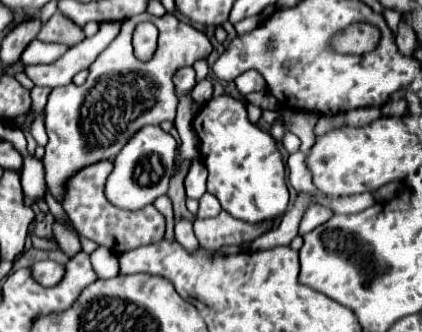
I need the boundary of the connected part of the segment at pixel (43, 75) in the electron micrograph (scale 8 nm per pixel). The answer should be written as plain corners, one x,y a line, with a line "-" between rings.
104,22
100,24
98,34
92,38
84,38
76,46
72,46
58,62
54,64
24,64
24,74
34,82
34,86
66,86
72,82
72,78
88,68
96,56
116,38
118,34
118,22

